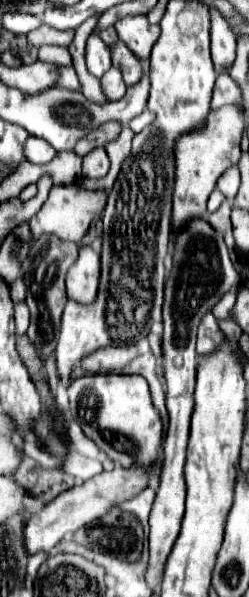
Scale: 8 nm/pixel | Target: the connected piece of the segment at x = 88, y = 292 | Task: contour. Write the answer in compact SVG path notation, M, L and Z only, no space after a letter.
M82 246L76 264L68 270L66 276L66 292L68 300L78 304L92 304L98 294L100 282L100 254L94 252L92 246Z

